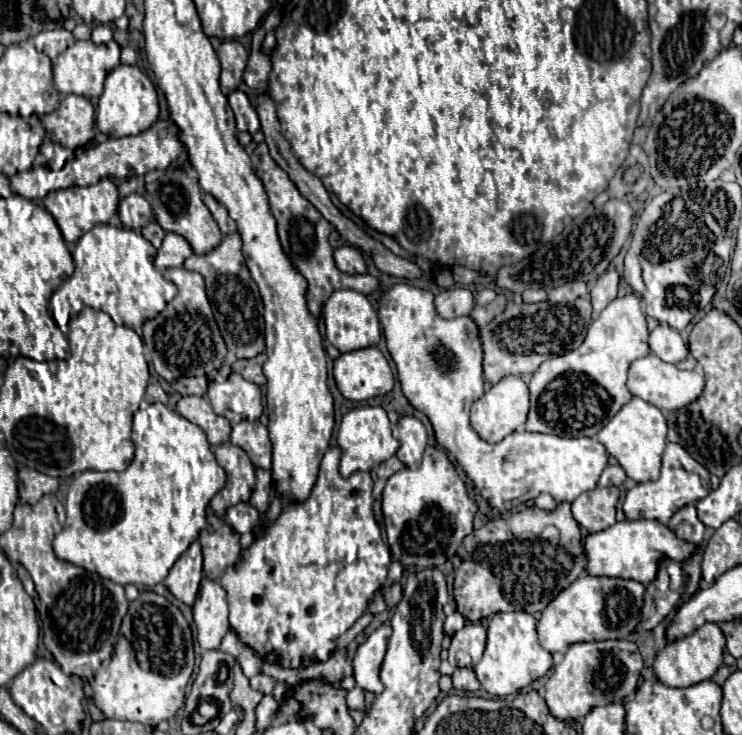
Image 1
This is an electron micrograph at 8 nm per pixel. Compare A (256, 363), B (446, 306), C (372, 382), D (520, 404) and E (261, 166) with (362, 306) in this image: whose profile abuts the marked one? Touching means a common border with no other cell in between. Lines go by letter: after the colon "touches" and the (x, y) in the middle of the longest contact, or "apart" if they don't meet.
A: apart
B: apart
C: touches (359, 348)
D: apart
E: touches (340, 289)

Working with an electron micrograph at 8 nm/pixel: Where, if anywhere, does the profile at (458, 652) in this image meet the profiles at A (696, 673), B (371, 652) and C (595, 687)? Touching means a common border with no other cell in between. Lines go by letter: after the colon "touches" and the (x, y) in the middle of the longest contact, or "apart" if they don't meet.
A: apart
B: apart
C: apart

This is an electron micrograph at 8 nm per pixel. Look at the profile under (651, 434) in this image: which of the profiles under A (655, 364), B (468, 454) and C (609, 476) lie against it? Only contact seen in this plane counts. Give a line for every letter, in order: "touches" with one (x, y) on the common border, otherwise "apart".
A: touches (649, 403)
B: touches (605, 448)
C: touches (621, 467)

